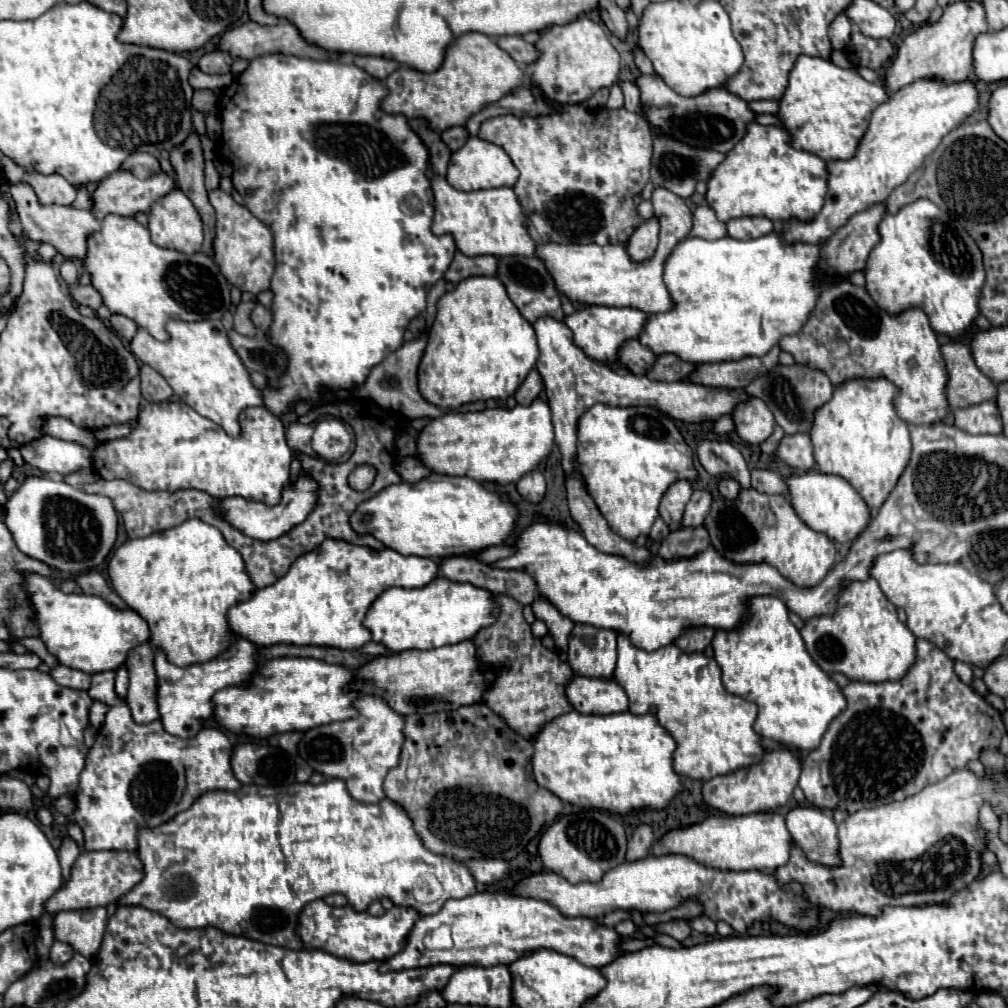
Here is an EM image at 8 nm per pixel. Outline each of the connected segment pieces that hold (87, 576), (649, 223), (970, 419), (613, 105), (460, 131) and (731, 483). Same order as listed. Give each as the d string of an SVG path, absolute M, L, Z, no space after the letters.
M91 570L91 572L85 572L85 574L77 574L77 576L71 576L81 588L83 588L83 592L85 594L99 594L101 598L105 598L107 602L111 602L111 604L115 604L117 608L125 608L125 602L107 586L107 582L105 582L105 578L99 574L99 572L95 572L95 570Z
M657 216L643 220L641 226L631 234L627 242L627 252L635 262L643 262L655 254L659 242L659 220Z
M995 400L981 402L969 408L959 408L953 412L955 426L969 434L1001 434L1001 414Z
M614 84L611 87L610 96L607 101L606 107L611 110L615 110L617 108L623 107L623 104L624 104L624 96L622 90L617 84Z
M457 126L457 128L449 128L449 130L445 130L443 132L443 142L455 152L455 150L459 150L463 144L465 144L465 140L469 138L469 130L465 128L465 126Z
M723 478L717 488L719 488L719 492L721 492L725 498L729 498L729 500L733 500L733 496L737 496L737 492L741 490L739 484L737 484L735 480L731 480L731 478Z

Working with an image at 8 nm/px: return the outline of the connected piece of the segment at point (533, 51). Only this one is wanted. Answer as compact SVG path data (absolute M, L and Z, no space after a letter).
M499 36L497 44L513 56L513 60L525 68L539 58L539 50L535 44L527 44L521 36Z

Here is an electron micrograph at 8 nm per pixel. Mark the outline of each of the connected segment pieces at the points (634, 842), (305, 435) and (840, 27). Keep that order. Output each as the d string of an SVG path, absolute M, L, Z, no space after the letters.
M647 824L639 826L633 832L631 840L629 840L627 862L637 862L637 860L643 860L645 856L649 856L651 844L653 844L653 830L651 830L651 826L647 826Z
M295 422L287 430L287 442L293 450L311 454L311 434L313 434L313 426L305 426L305 424Z
M841 12L841 14L831 22L831 26L829 26L829 38L831 38L833 50L843 50L843 48L845 48L845 44L849 42L851 30L853 30L851 20L845 16L845 12Z

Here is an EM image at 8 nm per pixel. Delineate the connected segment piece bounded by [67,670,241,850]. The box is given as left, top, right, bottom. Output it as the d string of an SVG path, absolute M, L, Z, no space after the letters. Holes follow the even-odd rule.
M99 672L93 674L93 682L89 688L89 696L93 700L103 702L109 710L103 726L97 732L95 744L87 750L85 768L79 776L79 788L75 794L77 808L67 816L69 822L77 822L85 834L85 850L137 850L137 830L139 828L155 828L169 822L169 808L177 808L177 812L187 810L201 794L211 790L239 790L239 780L231 772L231 742L219 728L203 728L195 738L183 740L171 736L163 730L161 720L153 720L149 724L137 724L131 718L129 706L125 698L119 698L113 686L115 672ZM179 776L185 776L185 784L179 790Z

